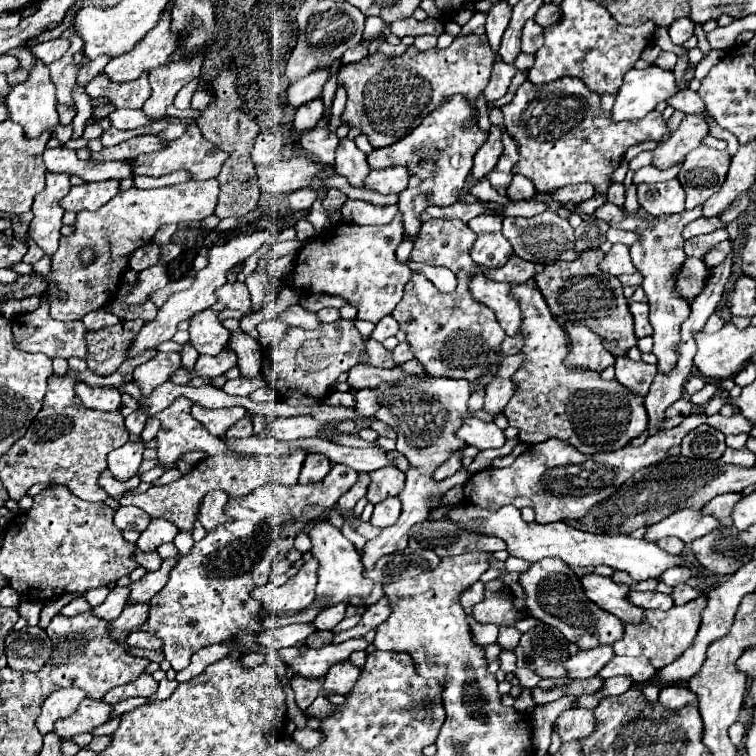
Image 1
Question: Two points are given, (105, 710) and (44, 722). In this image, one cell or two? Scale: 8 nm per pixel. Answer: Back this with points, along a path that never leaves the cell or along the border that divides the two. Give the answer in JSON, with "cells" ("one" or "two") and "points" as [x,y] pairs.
{"cells":"two","points":[[53,732],[53,725],[55,724],[56,720],[59,720],[61,717],[71,716],[78,709],[78,706],[89,697]]}

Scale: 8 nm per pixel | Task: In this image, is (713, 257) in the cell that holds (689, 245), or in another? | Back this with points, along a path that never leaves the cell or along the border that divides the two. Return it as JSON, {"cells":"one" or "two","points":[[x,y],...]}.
{"cells":"two","points":[[703,259],[703,257],[712,248],[714,248],[714,246],[717,246],[718,244],[720,244],[720,242],[725,242],[726,240],[729,240]]}

